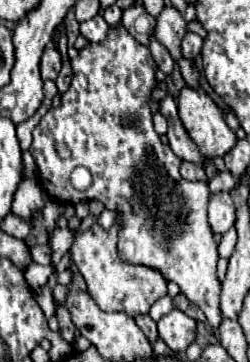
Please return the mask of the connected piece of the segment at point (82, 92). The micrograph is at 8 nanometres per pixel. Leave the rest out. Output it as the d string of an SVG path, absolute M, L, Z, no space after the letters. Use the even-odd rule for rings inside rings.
M123 25L111 27L109 35L101 43L89 43L71 59L73 79L69 89L61 97L57 109L49 109L39 125L33 129L31 155L37 161L39 181L49 197L61 203L79 203L99 199L107 209L117 209L123 217L123 227L119 235L119 257L127 263L147 265L161 271L169 281L175 281L181 293L195 303L205 313L205 327L209 335L215 335L223 317L219 309L221 283L217 279L217 245L213 241L213 231L207 223L207 201L209 185L207 181L185 181L179 175L181 159L171 151L169 145L153 129L151 109L147 105L151 91L155 87L157 63L149 49L137 43ZM75 167L87 167L93 175L93 185L87 191L77 191L71 185L71 173Z

